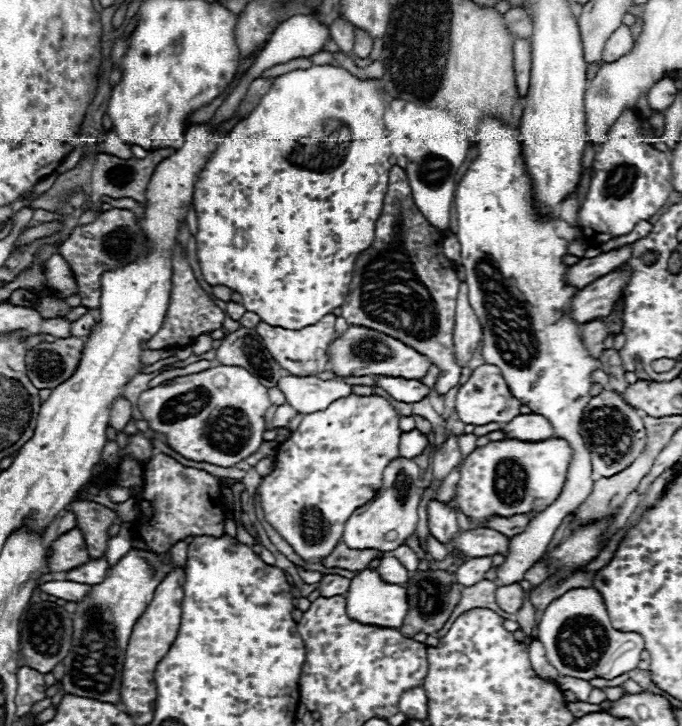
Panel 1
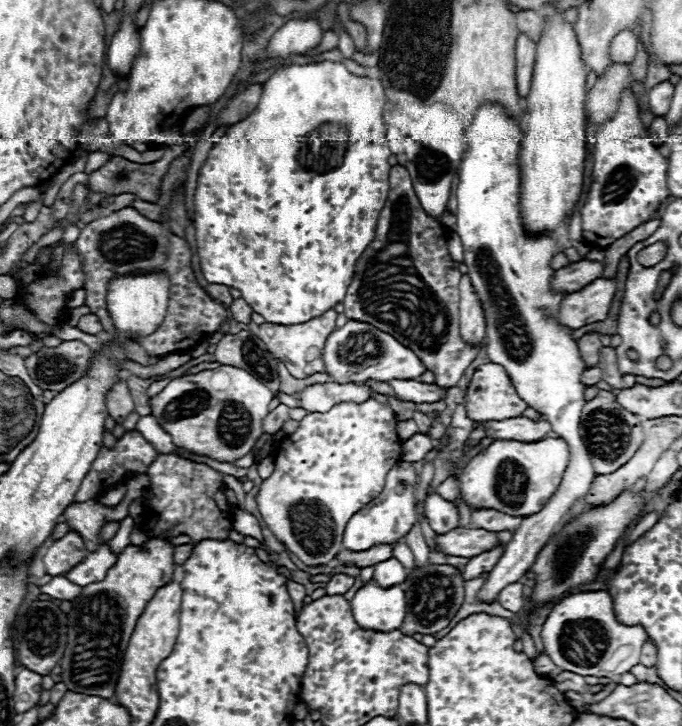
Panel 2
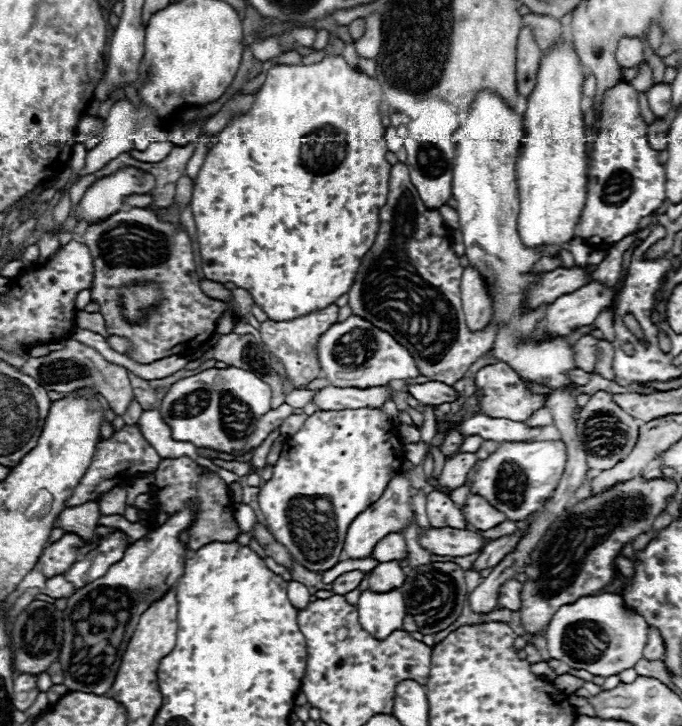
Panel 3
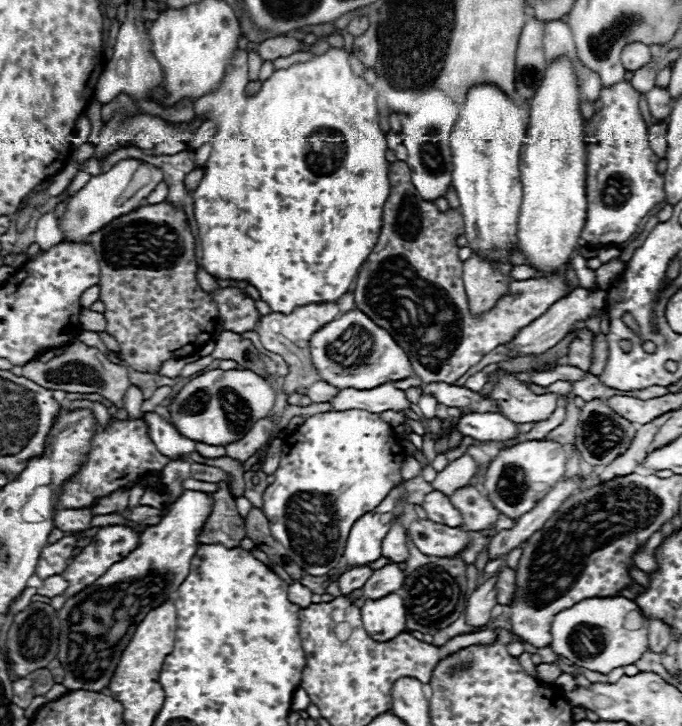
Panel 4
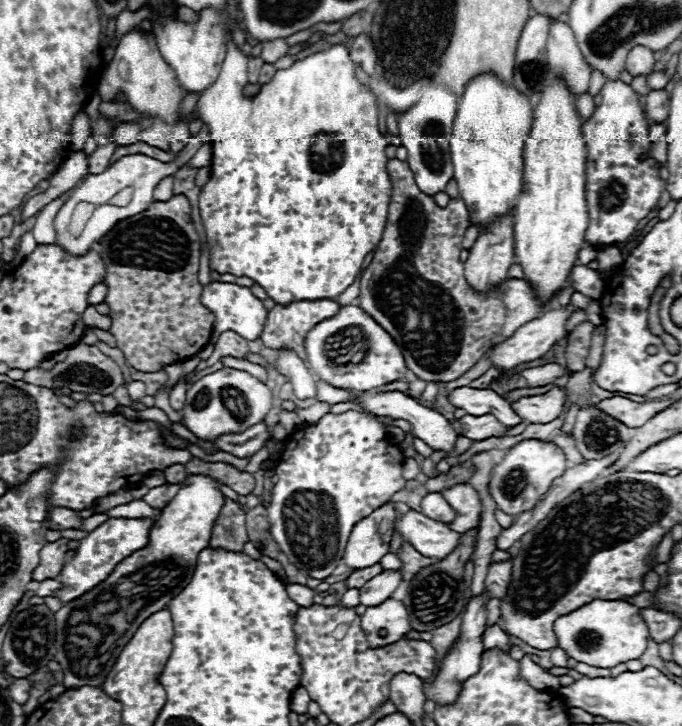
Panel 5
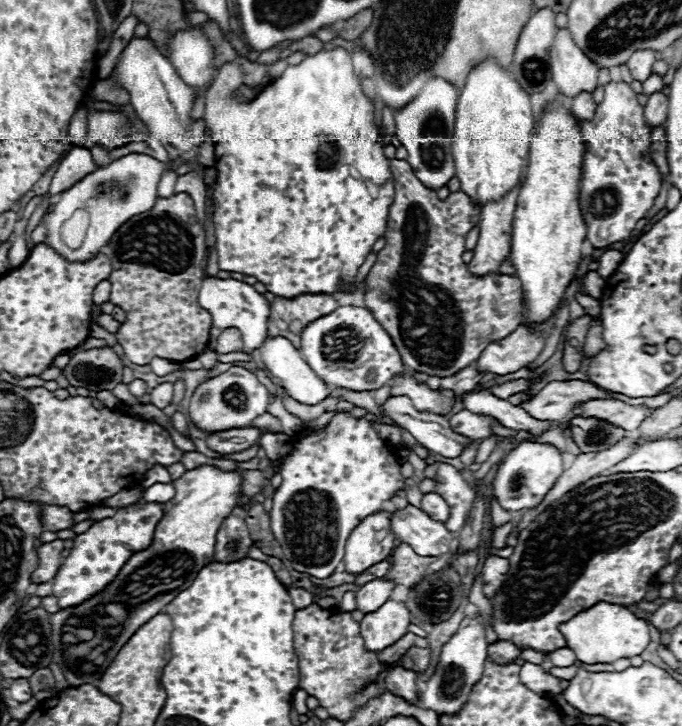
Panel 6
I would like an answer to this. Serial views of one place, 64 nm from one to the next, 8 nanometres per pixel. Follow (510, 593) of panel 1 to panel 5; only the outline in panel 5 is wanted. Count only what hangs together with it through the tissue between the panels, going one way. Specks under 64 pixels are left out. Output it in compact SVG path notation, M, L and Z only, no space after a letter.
M510 560L494 562L494 564L488 566L486 592L488 592L490 598L502 598L506 594L506 588L508 588L508 582L510 582L510 574L512 574Z

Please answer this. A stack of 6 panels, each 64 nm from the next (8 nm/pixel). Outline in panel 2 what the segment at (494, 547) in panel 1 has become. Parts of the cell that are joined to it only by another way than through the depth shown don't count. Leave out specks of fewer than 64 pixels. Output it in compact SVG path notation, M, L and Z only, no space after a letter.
M454 528L446 534L436 534L436 544L442 554L472 558L494 546L498 546L498 538L494 532L480 528Z

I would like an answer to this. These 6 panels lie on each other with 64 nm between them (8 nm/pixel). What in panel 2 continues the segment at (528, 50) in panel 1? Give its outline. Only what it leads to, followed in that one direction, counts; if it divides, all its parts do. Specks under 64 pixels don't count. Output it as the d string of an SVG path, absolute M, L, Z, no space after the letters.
M520 34L516 40L516 84L520 96L528 96L530 92L534 62L536 62L536 44L526 34Z

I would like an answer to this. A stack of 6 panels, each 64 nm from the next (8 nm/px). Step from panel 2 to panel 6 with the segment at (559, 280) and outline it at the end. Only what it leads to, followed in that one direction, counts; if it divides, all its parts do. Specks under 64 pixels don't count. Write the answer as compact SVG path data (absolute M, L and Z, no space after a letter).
M390 160L394 178L394 202L386 226L386 246L378 252L378 260L368 274L368 292L364 296L366 308L392 336L404 364L412 370L430 376L452 376L464 366L478 360L484 346L498 342L520 326L520 280L508 274L474 276L462 260L466 252L466 236L480 222L480 206L462 190L452 192L440 200L436 190L426 188L406 160Z

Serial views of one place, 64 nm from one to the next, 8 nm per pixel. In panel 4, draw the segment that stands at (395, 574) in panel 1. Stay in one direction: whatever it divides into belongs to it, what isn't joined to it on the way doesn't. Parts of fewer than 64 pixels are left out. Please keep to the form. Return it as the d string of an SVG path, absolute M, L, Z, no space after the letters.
M390 564L390 566L384 566L384 568L378 568L370 580L364 584L362 588L362 598L370 598L370 600L378 600L382 596L388 596L390 592L396 592L398 588L402 588L404 584L404 572L396 566L396 564Z

